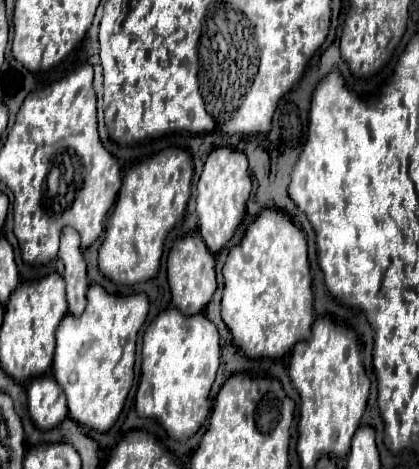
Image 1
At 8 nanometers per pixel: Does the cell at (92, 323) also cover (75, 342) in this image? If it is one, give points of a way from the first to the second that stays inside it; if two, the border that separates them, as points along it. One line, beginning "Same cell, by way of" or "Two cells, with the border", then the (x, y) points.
Same cell, by way of (82, 333)

